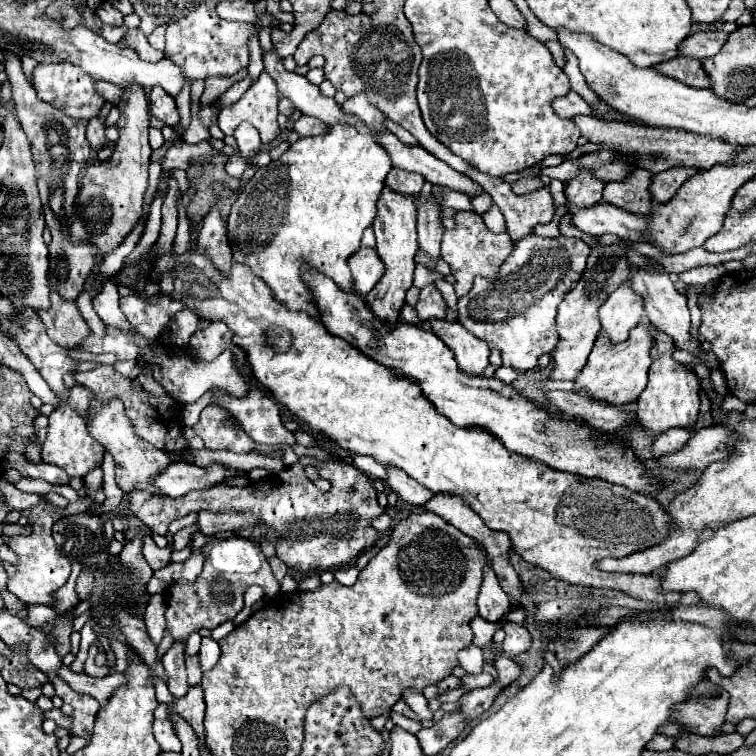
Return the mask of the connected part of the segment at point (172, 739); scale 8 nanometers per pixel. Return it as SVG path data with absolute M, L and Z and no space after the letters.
M158 704L158 708L154 710L154 736L164 752L180 752L182 746L174 732L166 704Z

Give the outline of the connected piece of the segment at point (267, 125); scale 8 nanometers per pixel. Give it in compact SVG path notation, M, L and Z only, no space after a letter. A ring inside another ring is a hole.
M262 72L260 78L244 92L244 96L220 110L218 124L226 136L232 136L240 122L250 122L258 128L262 144L272 144L282 128L276 122L278 116L278 88L276 82Z

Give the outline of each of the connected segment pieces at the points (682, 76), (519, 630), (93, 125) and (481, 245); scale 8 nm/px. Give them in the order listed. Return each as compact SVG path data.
M680 56L674 60L668 60L664 64L654 66L660 74L670 76L674 80L680 80L682 84L688 84L692 88L710 88L710 78L704 74L704 68L700 66L700 60Z
M502 624L502 630L506 632L506 638L502 642L502 652L510 658L528 652L528 648L532 646L532 636L530 632L520 626L520 624Z
M92 118L86 126L86 138L90 142L90 148L96 152L106 144L106 136L104 136L104 120Z
M458 212L454 220L456 220L456 228L444 230L440 256L444 262L450 264L450 270L456 278L456 284L454 284L456 296L462 298L472 288L476 276L482 276L482 278L494 278L496 276L496 270L500 270L504 258L508 258L508 254L512 252L512 240L506 232L504 234L490 232L486 228L482 216L478 216L474 212Z

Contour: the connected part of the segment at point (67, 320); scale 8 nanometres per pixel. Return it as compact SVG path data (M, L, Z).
M54 288L50 292L50 302L50 310L40 314L42 322L46 324L48 336L58 346L68 346L68 350L78 348L80 342L84 342L84 338L90 334L90 328L78 312L76 302L62 300Z

